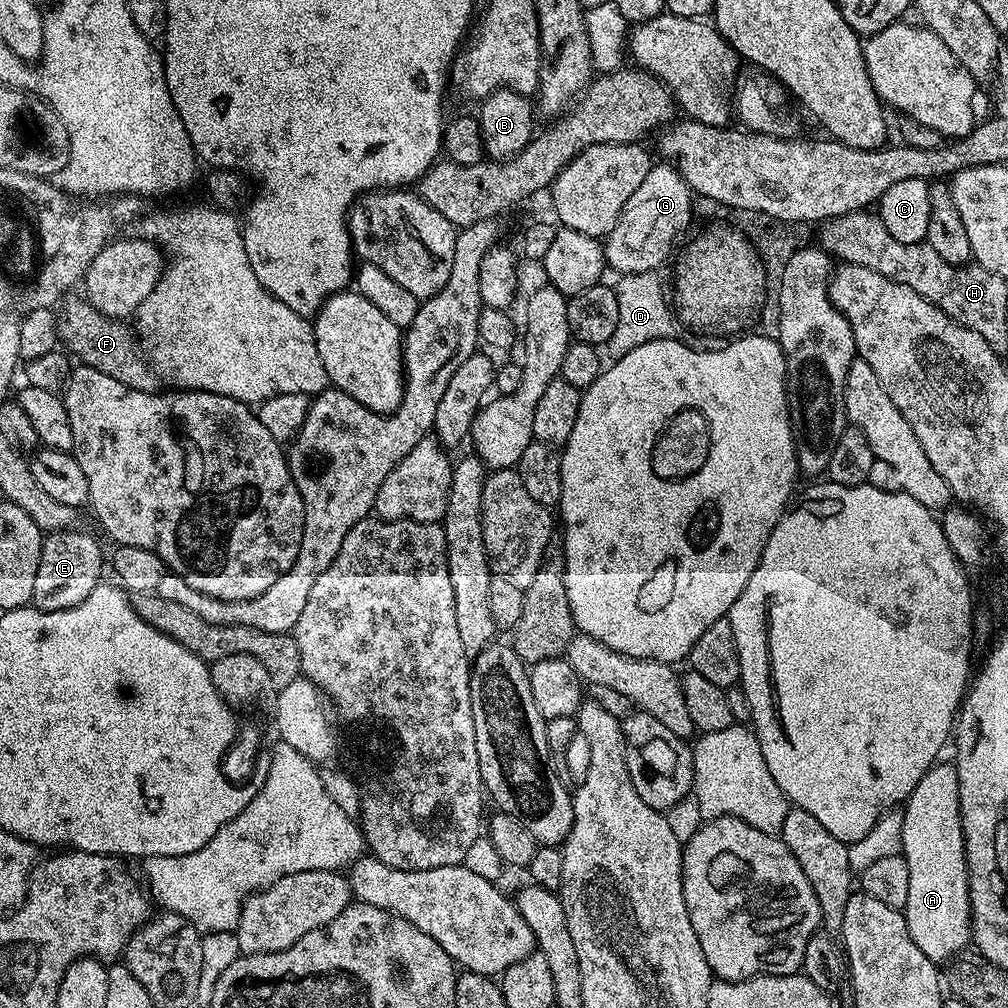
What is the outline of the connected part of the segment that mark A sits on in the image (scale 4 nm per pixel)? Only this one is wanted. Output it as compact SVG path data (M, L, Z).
M955 763L933 764L908 795L902 811L900 850L906 858L906 866L910 866L910 891L902 911L910 938L914 938L918 950L940 966L965 951L972 938L968 863Z

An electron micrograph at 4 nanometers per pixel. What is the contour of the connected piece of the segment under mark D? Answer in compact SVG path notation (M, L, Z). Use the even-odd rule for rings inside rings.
M643 272L642 274L624 274L617 279L620 281L615 281L614 287L618 298L618 327L606 345L609 357L619 358L630 354L630 350L634 350L634 346L642 346L646 342L654 342L655 340L671 340L677 335L678 317L669 297L668 300L664 297L664 284L658 277L656 272Z

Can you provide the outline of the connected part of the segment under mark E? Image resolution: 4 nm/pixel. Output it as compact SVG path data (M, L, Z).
M79 527L68 528L64 532L50 532L44 537L42 558L38 562L38 575L34 577L34 594L31 607L43 612L70 610L86 602L90 590L102 582L100 563L106 556L100 553L100 544L88 532L80 532Z

